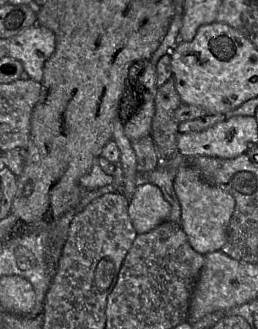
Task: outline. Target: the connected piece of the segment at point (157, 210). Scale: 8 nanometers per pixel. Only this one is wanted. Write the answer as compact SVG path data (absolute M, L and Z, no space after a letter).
M151 183L138 185L130 201L128 214L138 234L150 232L169 220L171 206L161 189Z

